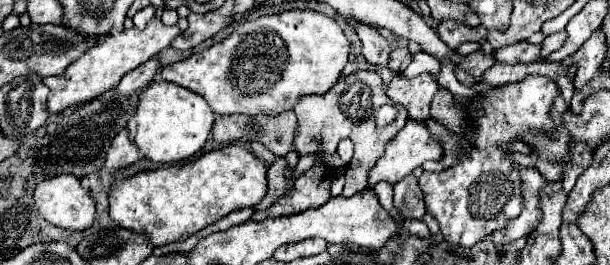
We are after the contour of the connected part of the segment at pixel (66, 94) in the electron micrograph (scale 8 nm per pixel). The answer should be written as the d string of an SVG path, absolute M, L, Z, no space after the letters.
M151 18L147 22L147 26L143 30L139 28L123 28L115 32L109 32L105 36L103 42L99 42L97 46L93 46L91 50L87 50L79 60L75 60L65 74L61 76L49 76L43 78L43 82L49 86L49 112L63 112L69 106L93 100L97 96L101 96L103 92L111 90L113 86L119 84L119 80L129 72L135 70L139 64L147 62L149 58L153 58L155 54L159 54L163 48L167 48L177 36L181 34L179 26L167 26L161 22L161 18Z

